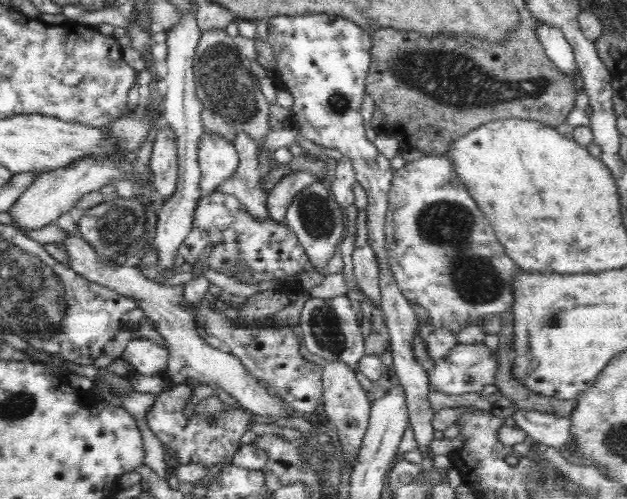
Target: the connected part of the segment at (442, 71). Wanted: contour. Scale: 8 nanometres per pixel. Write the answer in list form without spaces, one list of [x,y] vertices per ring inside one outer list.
[[[523,16],[521,23],[513,33],[509,33],[509,39],[501,45],[500,43],[489,43],[488,41],[477,41],[477,39],[471,39],[467,35],[463,37],[457,37],[457,39],[447,39],[447,37],[425,37],[417,31],[397,31],[397,29],[383,29],[379,28],[374,31],[372,40],[374,46],[371,48],[372,63],[369,68],[369,73],[366,79],[366,95],[373,99],[376,108],[381,111],[385,124],[382,127],[382,131],[387,135],[398,138],[404,148],[417,149],[427,156],[441,156],[442,154],[448,154],[449,148],[455,140],[459,140],[460,137],[472,132],[473,129],[479,128],[480,125],[488,124],[495,120],[506,120],[509,118],[519,118],[522,120],[535,120],[544,123],[552,128],[559,127],[562,123],[565,123],[567,115],[573,109],[575,105],[575,86],[573,86],[573,80],[571,74],[561,73],[560,69],[548,58],[545,53],[544,46],[541,45],[536,38],[536,29],[544,25],[543,21],[537,18]]]

